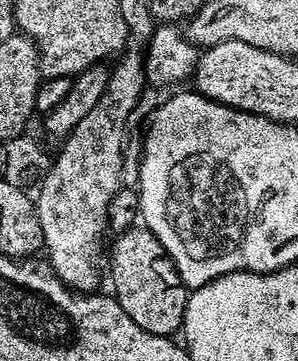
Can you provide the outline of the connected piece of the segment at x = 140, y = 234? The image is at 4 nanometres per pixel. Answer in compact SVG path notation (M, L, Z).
M141 223L133 225L131 224L117 234L118 238L115 239L114 246L110 249L110 281L114 284L112 296L115 301L120 303L120 307L124 307L128 319L132 319L132 323L136 323L136 327L144 327L144 331L148 331L152 335L170 337L174 335L174 332L177 334L182 328L188 290L182 284L180 275L170 256L164 251L160 239L156 239L156 235L152 235L152 231L145 225Z

